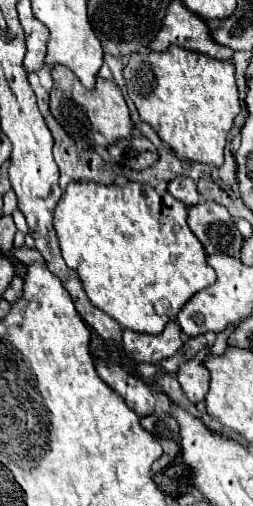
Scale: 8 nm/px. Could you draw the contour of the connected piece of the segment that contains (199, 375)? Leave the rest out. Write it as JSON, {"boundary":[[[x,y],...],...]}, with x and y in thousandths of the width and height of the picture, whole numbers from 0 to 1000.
{"boundary":[[[830,686],[791,694],[783,709],[767,709],[767,717],[735,717],[735,725],[719,725],[719,733],[704,733],[696,741],[719,773],[759,796],[806,792],[814,781],[814,733],[798,733],[798,713],[822,706],[822,698]]]}

